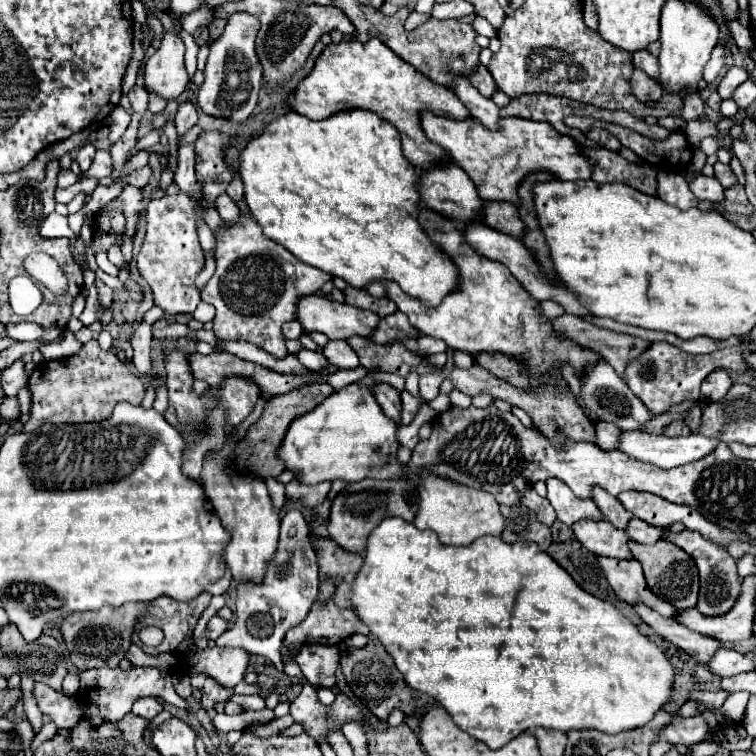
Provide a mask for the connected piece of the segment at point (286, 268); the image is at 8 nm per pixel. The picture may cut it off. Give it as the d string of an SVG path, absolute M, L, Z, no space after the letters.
M240 214L236 222L224 222L224 232L214 234L216 236L216 246L214 246L214 256L216 256L216 272L214 276L206 282L206 286L200 288L200 296L204 302L212 304L216 308L214 316L214 332L220 340L244 340L250 344L256 344L258 348L270 352L276 358L288 356L286 352L286 338L282 338L282 324L288 320L296 320L298 312L298 300L308 294L316 294L324 282L332 280L330 274L308 266L294 258L284 246L278 242L266 238L262 234L262 228L258 222L252 218L252 214Z

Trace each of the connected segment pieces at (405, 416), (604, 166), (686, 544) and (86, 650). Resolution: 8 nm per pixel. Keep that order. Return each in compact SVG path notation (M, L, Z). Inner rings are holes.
M406 390L400 396L402 396L402 404L404 404L402 406L402 424L410 424L414 420L414 416L418 414L420 406L422 406L422 400L412 396L412 394L408 394Z
M584 148L584 154L590 160L594 160L594 164L596 164L592 180L596 180L600 184L604 184L604 182L628 184L628 186L632 186L644 194L656 196L656 190L658 190L656 174L658 174L658 170L654 166L630 164L618 152L612 152L608 148L598 148L598 150Z
M684 530L680 534L666 532L666 538L664 540L674 542L684 552L688 552L694 558L696 566L698 566L698 574L700 574L700 596L698 596L698 606L696 608L704 616L722 616L722 614L730 612L732 606L734 606L734 602L740 596L742 578L736 572L736 560L726 552L726 548L722 548L722 546L718 546L718 544L702 538L698 532L690 532L690 530Z
M124 604L118 608L100 608L94 612L74 612L68 618L64 618L60 632L70 652L72 664L80 672L98 666L118 666L128 646L132 644L130 630L134 630L134 622L138 620L138 614L146 610L146 606L148 604Z

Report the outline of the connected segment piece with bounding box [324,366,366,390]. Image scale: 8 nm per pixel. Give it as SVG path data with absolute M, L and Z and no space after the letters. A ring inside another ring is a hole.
M358 366L358 368L352 368L352 370L338 370L330 376L326 376L324 382L328 382L334 390L340 390L340 388L352 384L352 382L362 380L364 376L366 376L366 370L362 370L362 366Z

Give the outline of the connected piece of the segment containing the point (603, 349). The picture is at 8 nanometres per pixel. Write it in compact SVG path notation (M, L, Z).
M570 314L554 318L552 324L566 338L600 352L602 358L616 370L616 374L624 382L626 382L626 376L624 376L626 366L632 360L636 360L642 352L646 352L652 344L652 342L646 342L646 340L636 338L636 336L618 334L618 332L608 330L608 328L600 328L592 322L586 322L578 316L570 316Z

